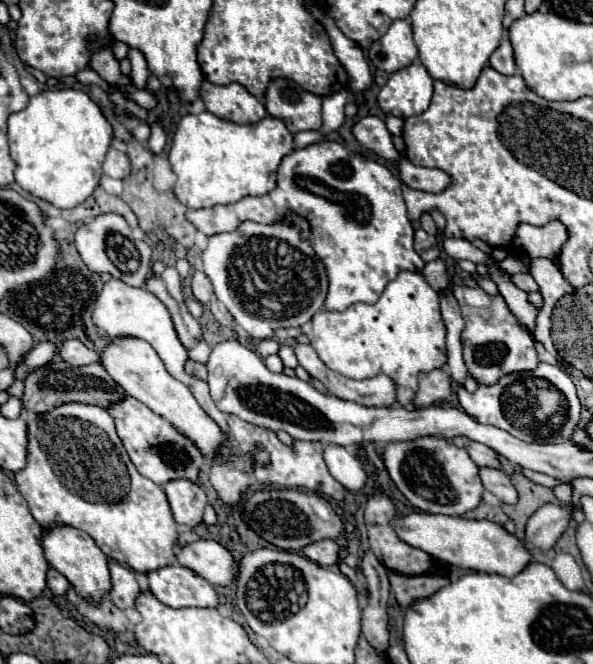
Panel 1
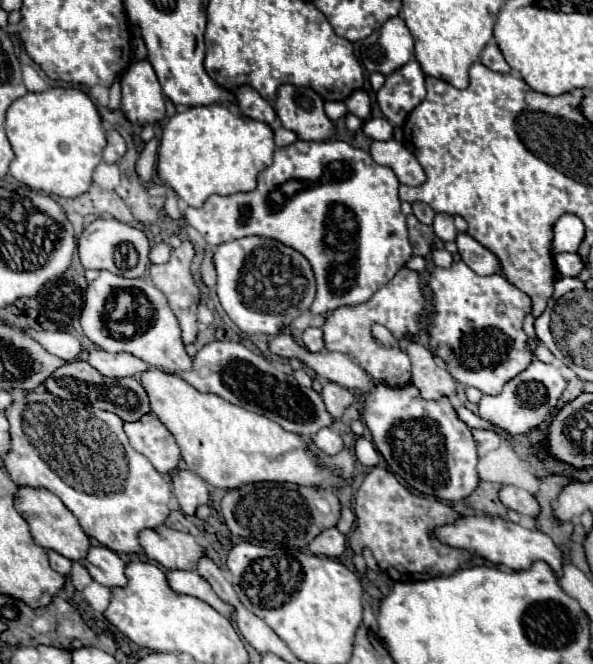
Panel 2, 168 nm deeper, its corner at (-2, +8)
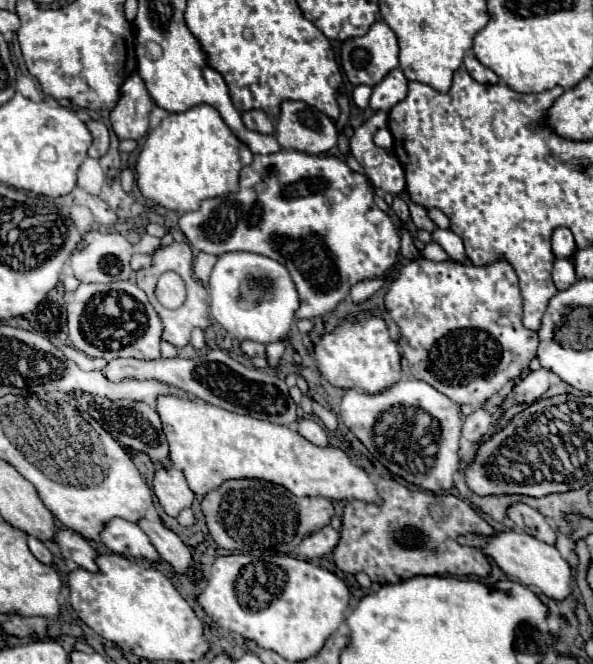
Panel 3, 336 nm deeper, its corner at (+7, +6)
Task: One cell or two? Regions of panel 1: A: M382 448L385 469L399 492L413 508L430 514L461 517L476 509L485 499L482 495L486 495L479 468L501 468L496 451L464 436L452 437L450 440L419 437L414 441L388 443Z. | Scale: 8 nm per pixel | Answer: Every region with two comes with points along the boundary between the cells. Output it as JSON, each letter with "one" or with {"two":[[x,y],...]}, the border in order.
{"A":{"two":[[450,440],[452,443],[463,448],[479,467]]}}

